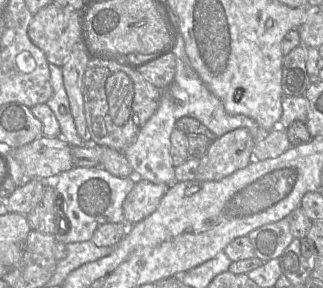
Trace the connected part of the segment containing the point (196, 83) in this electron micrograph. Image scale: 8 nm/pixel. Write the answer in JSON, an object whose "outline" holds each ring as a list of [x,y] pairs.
{"outline":[[[180,33],[177,34],[176,43],[172,52],[176,57],[176,72],[174,83],[184,89],[188,94],[189,114],[203,125],[205,125],[216,137],[220,137],[225,133],[238,129],[246,128],[250,131],[254,145],[263,138],[265,134],[250,117],[244,115],[230,115],[225,111],[225,108],[218,97],[216,97],[208,87],[200,79],[199,75],[193,69],[190,60],[185,51],[184,39]]]}

